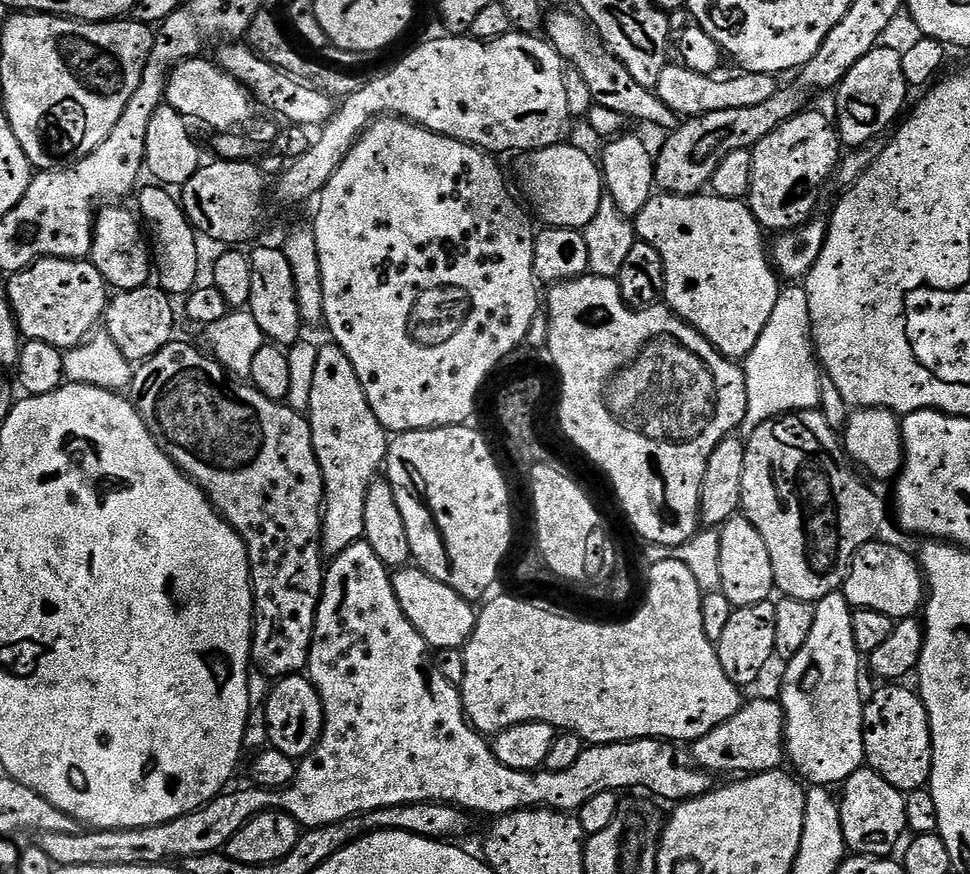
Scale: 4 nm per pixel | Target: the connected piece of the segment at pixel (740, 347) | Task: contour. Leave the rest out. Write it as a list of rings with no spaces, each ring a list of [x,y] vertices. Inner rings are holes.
[[[656,194],[640,213],[634,217],[634,225],[637,237],[643,243],[654,246],[664,263],[666,270],[666,290],[664,300],[667,307],[671,308],[680,319],[696,328],[705,338],[715,346],[718,352],[727,356],[729,360],[743,361],[754,350],[756,343],[762,338],[762,332],[766,330],[766,322],[770,322],[770,314],[774,314],[774,306],[778,306],[778,298],[782,291],[782,280],[778,275],[771,259],[769,249],[764,248],[764,236],[760,223],[754,218],[751,208],[744,200],[727,200],[715,194],[697,194],[695,196],[678,196],[675,194]]]

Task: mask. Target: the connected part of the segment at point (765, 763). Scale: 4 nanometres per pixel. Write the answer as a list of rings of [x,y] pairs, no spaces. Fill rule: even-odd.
[[[779,699],[752,700],[745,703],[726,722],[722,722],[710,734],[691,745],[690,751],[701,768],[713,774],[736,772],[732,774],[755,774],[774,772],[786,760],[784,741],[784,708]]]

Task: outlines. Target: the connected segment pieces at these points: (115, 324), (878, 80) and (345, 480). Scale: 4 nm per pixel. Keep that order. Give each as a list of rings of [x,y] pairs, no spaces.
[[[159,286],[117,291],[109,299],[102,324],[103,327],[108,327],[105,328],[106,334],[114,342],[114,346],[118,346],[118,350],[122,350],[128,360],[143,362],[158,354],[158,350],[162,350],[167,344],[173,343],[176,312],[172,309],[172,303],[173,297]]]
[[[884,47],[872,48],[870,54],[858,58],[858,62],[854,62],[854,66],[844,75],[844,81],[834,92],[836,95],[834,120],[838,125],[841,141],[852,150],[873,143],[880,138],[876,136],[882,135],[888,127],[891,129],[901,119],[900,111],[903,110],[904,103],[910,95],[908,82],[902,70],[901,49]]]
[[[328,342],[326,346],[323,345],[317,354],[317,365],[314,369],[314,384],[310,393],[307,417],[308,424],[312,428],[314,454],[318,458],[318,464],[324,474],[324,554],[325,557],[334,558],[338,554],[342,554],[342,550],[346,550],[346,546],[354,546],[358,541],[364,539],[364,527],[366,526],[366,496],[373,482],[377,480],[381,475],[382,469],[385,467],[388,459],[388,445],[390,443],[390,433],[388,429],[382,426],[382,422],[380,422],[374,414],[374,410],[370,406],[370,402],[366,396],[366,390],[362,390],[362,382],[354,370],[354,362],[350,362],[348,355],[334,342]]]

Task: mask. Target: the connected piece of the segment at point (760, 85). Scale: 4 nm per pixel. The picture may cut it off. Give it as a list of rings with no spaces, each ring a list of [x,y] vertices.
[[[672,62],[663,68],[656,93],[677,115],[691,118],[705,116],[706,113],[717,113],[718,110],[753,108],[769,101],[780,89],[776,76],[757,72],[739,75],[728,80],[718,80],[719,78],[713,75],[698,73],[681,63]]]

